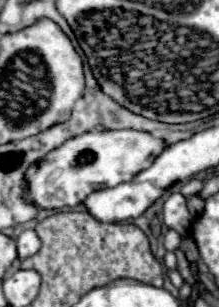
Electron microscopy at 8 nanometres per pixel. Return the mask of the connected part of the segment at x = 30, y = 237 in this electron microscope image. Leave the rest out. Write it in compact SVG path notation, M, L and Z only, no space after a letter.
M23 230L21 236L17 238L19 260L25 260L25 258L33 256L39 248L41 248L41 242L39 242L39 236L35 234L35 230Z

